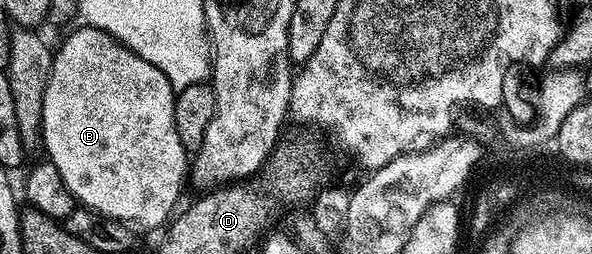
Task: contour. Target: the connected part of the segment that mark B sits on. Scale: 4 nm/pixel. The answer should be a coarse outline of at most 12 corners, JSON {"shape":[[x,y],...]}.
{"shape":[[93,26],[58,46],[47,161],[81,207],[162,225],[177,91]]}

